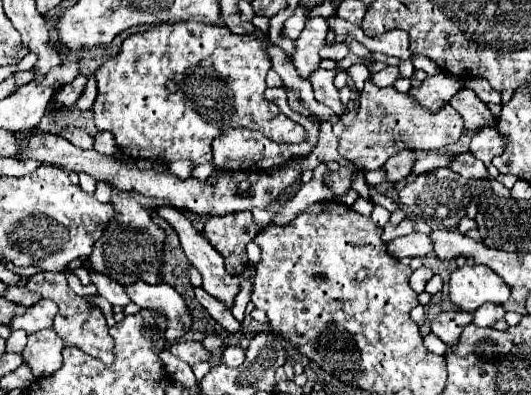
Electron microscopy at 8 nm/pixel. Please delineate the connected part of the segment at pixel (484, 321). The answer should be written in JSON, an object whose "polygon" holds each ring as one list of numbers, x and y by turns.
{"polygon":[[484,303,480,305,480,309,474,313,474,323,476,325,484,325,484,327,492,327,498,319,504,317,504,307,496,305,496,303]]}

